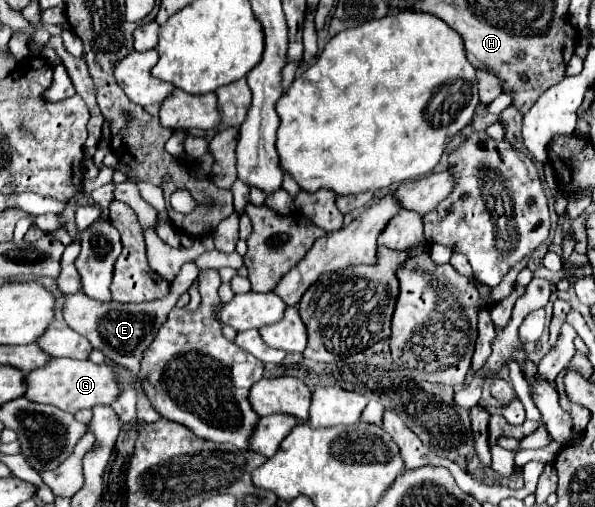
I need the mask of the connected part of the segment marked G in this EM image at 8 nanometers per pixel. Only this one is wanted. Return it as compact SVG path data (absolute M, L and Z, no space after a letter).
M50 359L44 367L34 369L26 377L26 393L24 397L36 403L50 403L62 411L76 413L86 407L96 405L112 405L122 393L122 385L114 375L114 369L108 363L94 365L92 361L76 361L76 359Z

